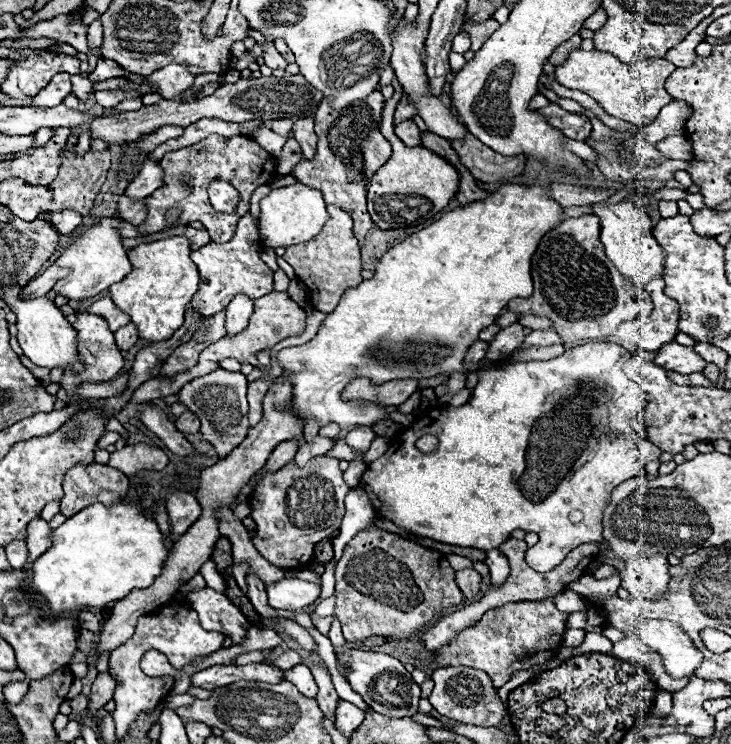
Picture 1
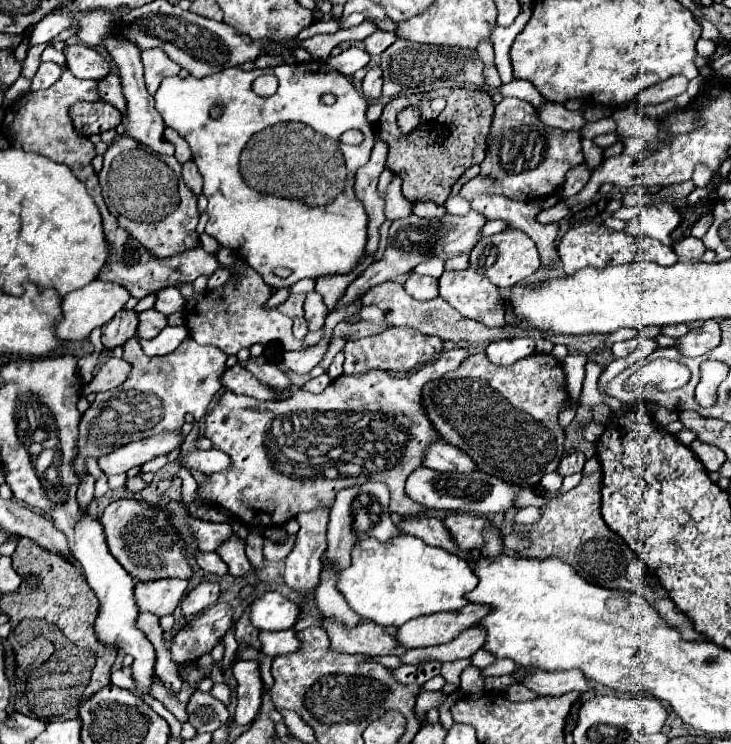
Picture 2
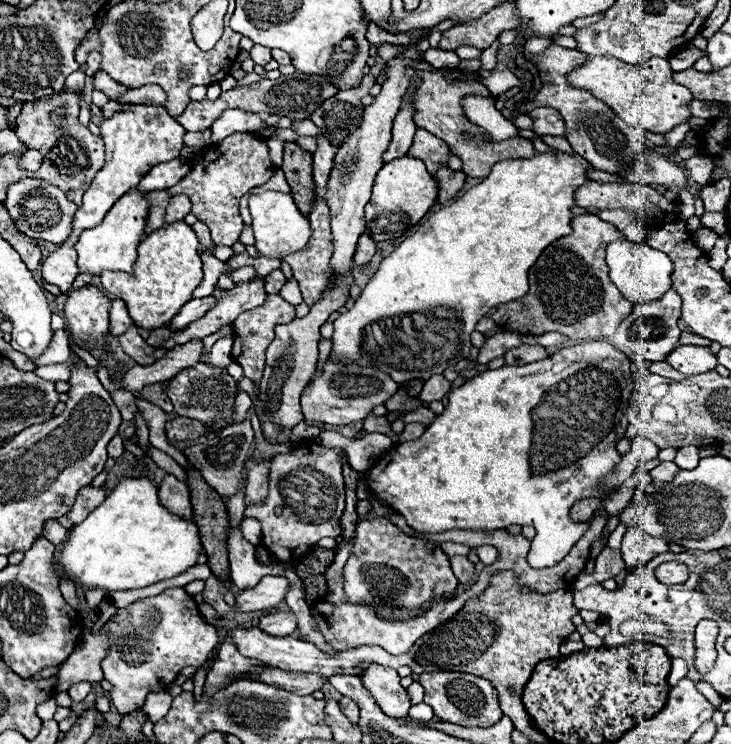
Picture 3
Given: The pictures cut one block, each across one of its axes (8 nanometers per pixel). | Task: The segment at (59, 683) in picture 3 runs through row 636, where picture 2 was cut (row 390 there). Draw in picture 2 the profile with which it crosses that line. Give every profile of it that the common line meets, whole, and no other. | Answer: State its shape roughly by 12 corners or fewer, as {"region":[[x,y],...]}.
{"region":[[108,358],[84,386],[84,396],[120,386],[130,364]]}

